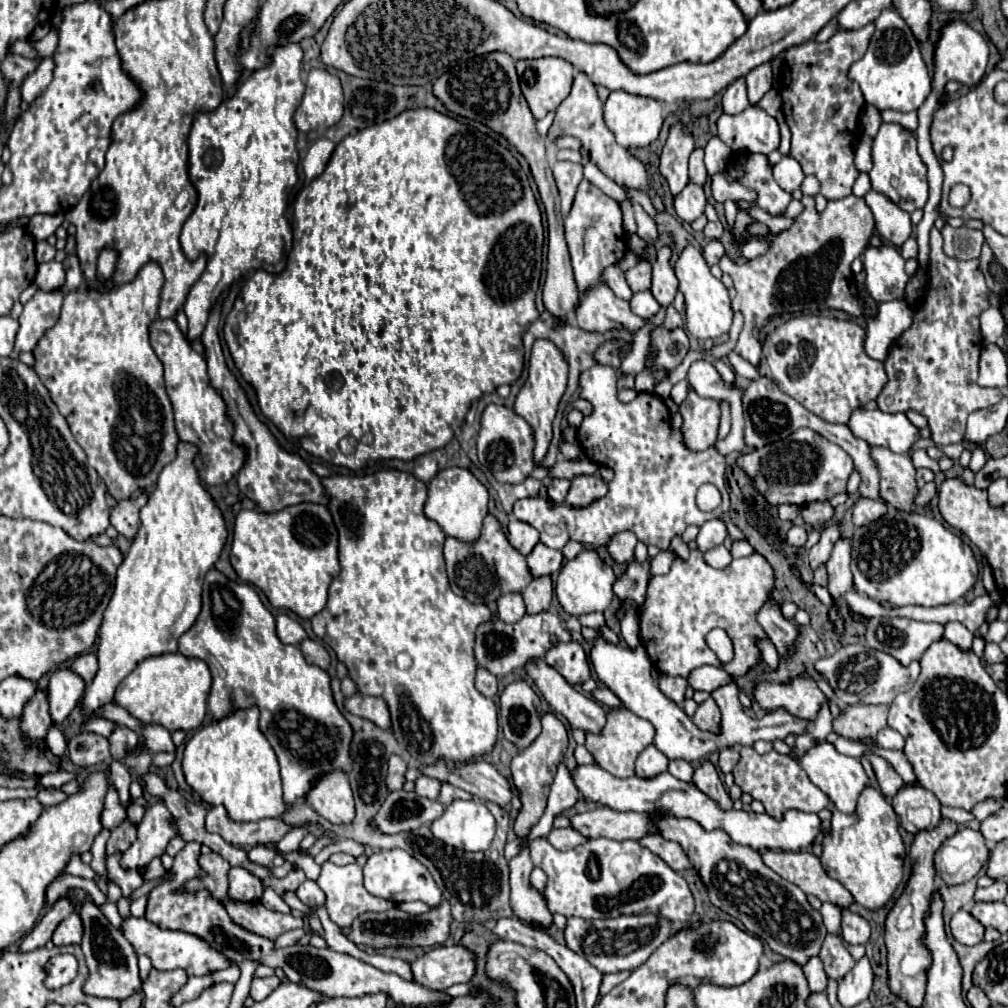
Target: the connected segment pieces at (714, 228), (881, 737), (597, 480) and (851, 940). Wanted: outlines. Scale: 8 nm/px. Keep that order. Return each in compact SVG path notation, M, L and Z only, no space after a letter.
M708 222L706 228L704 228L704 234L706 234L706 238L710 238L710 240L722 238L724 232L726 232L726 228L724 228L722 222Z
M882 728L876 736L876 742L878 746L882 748L890 748L890 750L902 750L904 748L904 736L892 728Z
M592 474L592 476L574 476L568 496L566 496L566 504L570 506L586 506L598 498L602 498L608 492L606 482L602 480L600 474Z
M842 910L842 938L848 944L864 944L870 938L870 924L852 910Z

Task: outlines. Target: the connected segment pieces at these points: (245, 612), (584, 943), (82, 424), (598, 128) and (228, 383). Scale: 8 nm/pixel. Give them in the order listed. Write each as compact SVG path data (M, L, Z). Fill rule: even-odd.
M212 568L204 578L202 612L194 622L194 626L180 638L178 652L186 658L198 658L208 664L212 672L208 710L214 718L224 718L236 708L246 708L252 704L260 708L260 730L276 750L286 804L294 804L298 798L302 798L310 790L310 784L322 772L328 772L332 768L340 768L344 772L350 770L352 728L334 704L330 690L330 676L322 668L308 664L298 646L292 644L286 646L278 640L274 616L266 610L266 606L262 604L260 596L252 586L236 584L228 580L222 572Z
M634 914L634 916L618 916L606 920L584 920L584 918L568 918L564 928L566 946L584 956L592 966L596 966L602 974L634 970L648 960L648 956L670 936L672 922L662 920L654 914Z
M148 262L132 282L112 292L70 290L64 296L60 320L42 336L34 350L34 370L48 388L60 414L68 420L76 442L88 456L88 464L106 482L116 500L128 498L134 490L154 484L160 470L176 458L176 446L180 442L174 428L172 406L164 390L164 368L148 342L148 324L158 314L162 286L162 268L156 262Z
M580 72L574 74L574 82L568 98L564 98L564 102L556 108L556 122L550 128L548 136L556 138L558 134L568 134L578 138L590 150L590 160L618 186L626 190L642 190L642 192L650 190L650 178L646 174L646 166L634 154L630 154L628 148L618 146L612 130L604 124L602 100L598 98L596 86L592 86L592 80L588 78L588 74L580 74Z
M214 306L212 314L210 314L210 320L206 324L206 330L202 334L202 342L208 348L206 362L208 362L210 382L224 396L224 400L228 404L228 412L230 412L230 416L234 420L234 426L236 426L234 440L238 444L244 444L246 450L248 450L246 464L236 476L240 492L244 496L248 496L258 506L258 510L264 512L264 514L272 514L272 512L278 512L284 506L294 506L294 504L300 504L300 502L326 504L328 500L324 496L324 488L320 484L320 478L308 468L308 464L298 454L290 454L278 444L278 440L272 436L268 426L262 424L260 418L256 416L256 412L254 412L244 388L236 380L236 376L228 370L224 354L222 354L220 338L218 338L218 322L220 322L220 306Z

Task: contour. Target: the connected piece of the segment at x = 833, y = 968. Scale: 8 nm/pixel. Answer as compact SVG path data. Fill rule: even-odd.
M828 934L822 944L820 960L824 962L824 970L832 980L840 980L854 966L854 958L848 954L846 942L840 936L832 934Z

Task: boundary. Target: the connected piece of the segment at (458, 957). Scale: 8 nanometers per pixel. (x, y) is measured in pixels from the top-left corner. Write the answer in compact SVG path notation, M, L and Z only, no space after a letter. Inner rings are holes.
M460 944L438 946L410 966L418 984L430 990L446 990L458 982L470 984L476 974L476 954Z

